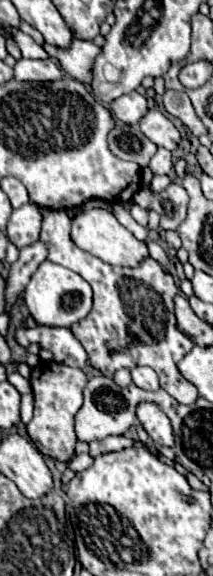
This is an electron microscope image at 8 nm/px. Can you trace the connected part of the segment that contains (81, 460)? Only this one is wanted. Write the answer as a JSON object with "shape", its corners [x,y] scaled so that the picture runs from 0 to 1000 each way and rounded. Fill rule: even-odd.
{"shape":[[[385,786],[385,790],[347,790],[310,807],[319,807],[319,814],[329,814],[329,818],[376,821],[376,818],[413,814],[413,811],[432,807],[432,800],[441,800],[441,797],[432,797],[413,786]]]}

